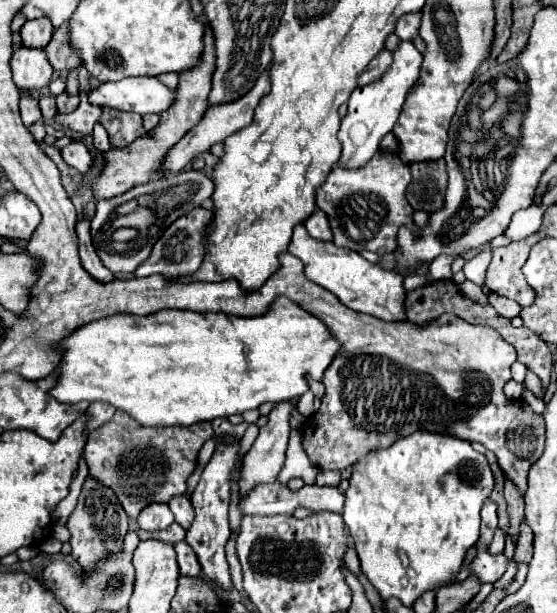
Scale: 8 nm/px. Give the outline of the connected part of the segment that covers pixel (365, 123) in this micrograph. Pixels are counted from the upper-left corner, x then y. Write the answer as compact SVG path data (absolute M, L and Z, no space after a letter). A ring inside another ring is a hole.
M411 40L401 42L399 48L393 52L391 72L387 72L387 76L383 76L383 80L377 80L375 84L355 88L355 92L349 98L349 112L341 120L341 128L339 128L339 140L343 144L343 152L337 166L347 170L359 170L377 154L383 136L393 130L399 118L399 112L409 88L419 78L421 62L423 62L423 56L415 48L415 44Z

